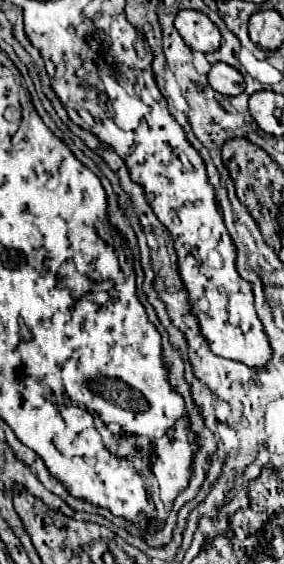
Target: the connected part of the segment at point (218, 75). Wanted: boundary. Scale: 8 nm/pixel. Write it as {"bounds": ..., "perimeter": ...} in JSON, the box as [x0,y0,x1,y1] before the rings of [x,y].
{"bounds":[209,63,245,97],"perimeter":[[[215,63],[209,71],[209,85],[215,91],[231,97],[231,95],[239,95],[243,91],[245,79],[235,67],[231,67],[227,63]]]}

